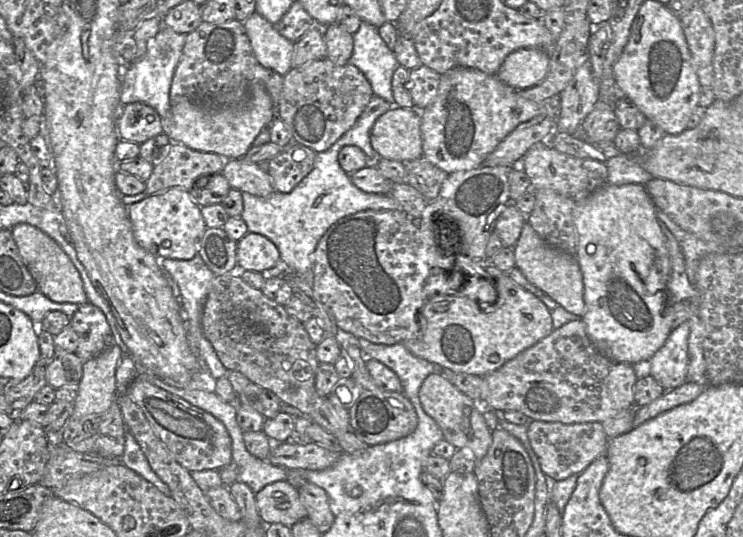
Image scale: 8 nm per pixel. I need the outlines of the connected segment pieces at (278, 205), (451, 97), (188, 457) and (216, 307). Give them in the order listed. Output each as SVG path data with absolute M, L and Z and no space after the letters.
M375 96L355 124L329 149L316 154L312 171L289 193L274 191L267 197L242 192L241 218L248 231L261 234L271 240L279 250L282 264L310 280L312 285L312 254L325 232L340 219L365 210L403 210L401 204L390 195L367 193L357 188L350 174L342 169L338 154L342 147L355 145L369 158L369 165L377 166L381 158L371 144L371 130L376 120L394 105Z
M458 67L441 75L438 94L421 113L423 153L426 159L448 174L483 165L486 158L521 123L539 115L558 119L560 100L534 102L503 83L497 75Z
M135 378L126 394L142 410L153 431L166 445L175 460L189 472L219 471L231 463L231 438L224 424L212 414L145 379Z
M231 270L227 274L215 276L204 305L201 328L228 371L238 371L251 382L272 391L283 403L297 408L302 415L335 436L350 430L349 409L333 404L328 397L320 396L316 391L315 378L320 364L316 356L317 345L311 340L303 323L289 315L283 305L269 299L260 289L244 282L241 271Z

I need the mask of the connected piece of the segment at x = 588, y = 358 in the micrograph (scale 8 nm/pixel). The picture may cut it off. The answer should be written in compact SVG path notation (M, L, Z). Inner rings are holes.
M581 318L568 322L532 347L519 353L499 369L483 377L480 404L494 411L518 411L531 420L564 424L604 422L635 405L634 385L637 381L633 365L617 362L593 344Z

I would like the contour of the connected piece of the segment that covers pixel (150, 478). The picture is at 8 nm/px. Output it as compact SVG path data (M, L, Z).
M125 427L125 445L121 456L121 463L131 469L146 481L153 484L161 493L170 497L168 486L163 483L156 473L151 469L146 456L133 435Z

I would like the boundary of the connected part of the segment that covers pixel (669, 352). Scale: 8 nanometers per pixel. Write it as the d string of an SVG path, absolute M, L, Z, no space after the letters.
M685 321L672 330L665 344L650 359L650 375L666 391L687 382L689 334L690 323Z

